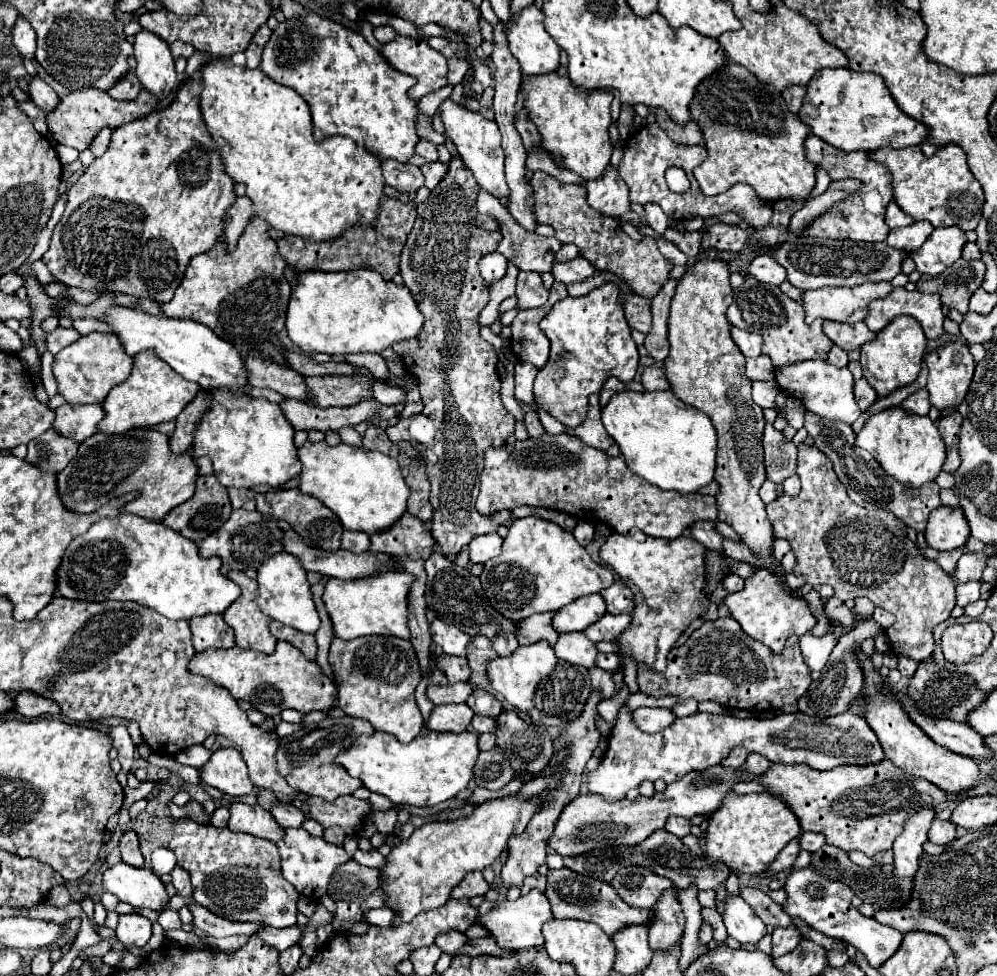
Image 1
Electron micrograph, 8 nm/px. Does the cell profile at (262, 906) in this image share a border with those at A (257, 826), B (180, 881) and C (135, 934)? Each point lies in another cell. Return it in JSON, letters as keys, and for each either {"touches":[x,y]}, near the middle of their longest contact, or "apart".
{"A":{"touches":[251,835]},"B":{"touches":[189,878]},"C":"apart"}

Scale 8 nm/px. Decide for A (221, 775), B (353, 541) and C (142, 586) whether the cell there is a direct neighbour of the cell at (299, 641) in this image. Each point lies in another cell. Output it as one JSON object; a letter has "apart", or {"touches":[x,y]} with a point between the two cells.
{"A":"apart","B":"apart","C":"apart"}

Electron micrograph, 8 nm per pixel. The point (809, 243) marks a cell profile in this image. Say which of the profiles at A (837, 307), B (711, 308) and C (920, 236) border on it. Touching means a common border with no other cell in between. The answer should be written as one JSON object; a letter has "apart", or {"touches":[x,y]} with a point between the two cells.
{"A":{"touches":[846,286]},"B":"apart","C":{"touches":[896,248]}}

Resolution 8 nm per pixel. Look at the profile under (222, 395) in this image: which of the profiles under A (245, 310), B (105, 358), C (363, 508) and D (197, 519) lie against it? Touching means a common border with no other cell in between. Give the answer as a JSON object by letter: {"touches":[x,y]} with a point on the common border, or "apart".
{"A":"apart","B":"apart","C":{"touches":[300,461]},"D":{"touches":[219,482]}}

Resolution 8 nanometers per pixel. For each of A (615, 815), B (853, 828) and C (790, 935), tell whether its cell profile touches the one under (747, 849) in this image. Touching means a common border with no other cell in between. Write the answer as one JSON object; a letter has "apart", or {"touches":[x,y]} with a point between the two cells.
{"A":{"touches":[721,806]},"B":{"touches":[788,806]},"C":"apart"}

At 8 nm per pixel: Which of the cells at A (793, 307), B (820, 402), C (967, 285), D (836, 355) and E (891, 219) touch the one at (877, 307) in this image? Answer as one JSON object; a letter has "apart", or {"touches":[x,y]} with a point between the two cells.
{"A":"apart","B":"apart","C":{"touches":[930,293]},"D":"apart","E":"apart"}

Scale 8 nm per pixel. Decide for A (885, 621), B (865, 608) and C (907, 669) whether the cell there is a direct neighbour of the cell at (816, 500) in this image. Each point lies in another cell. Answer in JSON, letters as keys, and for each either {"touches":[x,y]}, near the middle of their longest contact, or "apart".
{"A":{"touches":[890,614]},"B":{"touches":[866,598]},"C":{"touches":[910,658]}}

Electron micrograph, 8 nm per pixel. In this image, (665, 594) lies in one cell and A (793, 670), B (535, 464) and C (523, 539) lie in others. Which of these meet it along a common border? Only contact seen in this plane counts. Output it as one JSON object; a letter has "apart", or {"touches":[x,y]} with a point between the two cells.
{"A":{"touches":[653,668]},"B":{"touches":[646,534]},"C":{"touches":[608,567]}}

